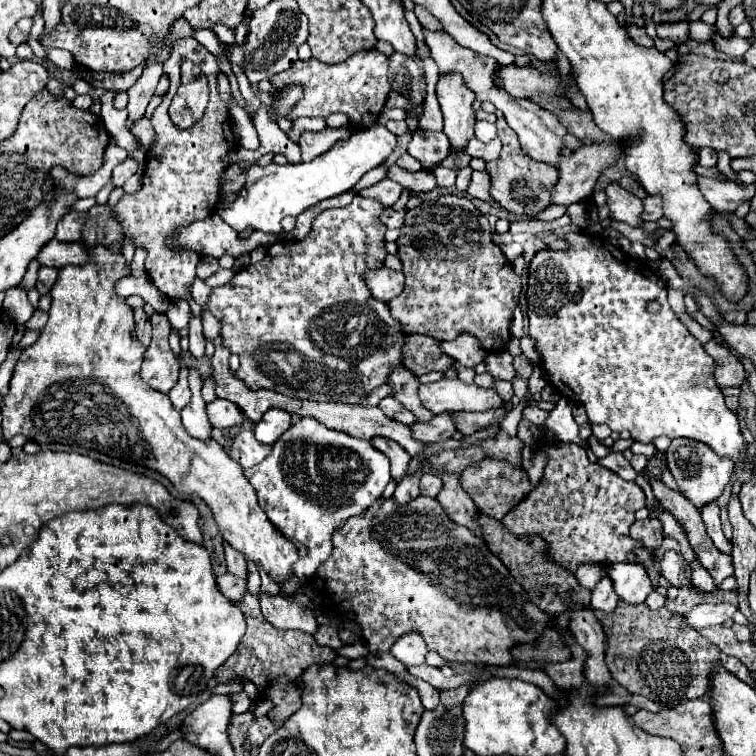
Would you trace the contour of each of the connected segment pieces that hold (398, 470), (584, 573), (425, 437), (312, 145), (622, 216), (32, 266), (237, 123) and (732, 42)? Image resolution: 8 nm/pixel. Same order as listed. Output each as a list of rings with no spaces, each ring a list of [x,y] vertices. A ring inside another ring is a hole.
[[[373,440],[371,444],[383,454],[387,454],[387,458],[391,460],[391,478],[395,482],[403,480],[409,472],[411,456],[407,456],[407,452],[403,452],[403,448],[399,448],[399,444],[395,444],[393,440]]]
[[[579,564],[575,576],[577,576],[579,584],[585,584],[585,588],[593,590],[595,584],[605,576],[605,568],[603,568],[603,564]]]
[[[439,414],[439,416],[433,416],[433,420],[427,424],[421,424],[421,422],[413,424],[411,430],[415,432],[417,440],[423,440],[427,444],[443,442],[455,434],[455,420],[453,420],[453,414]]]
[[[347,126],[341,128],[323,128],[321,132],[303,132],[299,136],[301,156],[305,162],[315,160],[317,156],[329,152],[339,140],[347,140],[351,136],[351,130]]]
[[[609,182],[609,186],[605,186],[605,194],[611,218],[627,222],[629,226],[641,226],[639,216],[643,212],[643,202],[637,196],[627,192],[619,182]]]
[[[31,260],[29,266],[27,266],[27,272],[25,272],[23,280],[21,280],[23,288],[29,290],[29,288],[35,286],[35,282],[37,282],[37,270],[39,270],[39,262],[37,262],[37,260]]]
[[[233,102],[229,108],[229,114],[231,114],[231,124],[233,124],[233,132],[235,132],[237,142],[247,150],[257,150],[259,148],[259,136],[257,136],[253,122],[247,116],[247,112],[237,102]]]
[[[715,32],[715,36],[713,36],[713,42],[717,44],[719,50],[723,50],[723,52],[727,52],[727,54],[733,54],[733,56],[743,56],[743,54],[747,52],[747,48],[753,44],[753,40],[749,40],[749,38],[739,38],[739,36],[729,38],[729,40],[721,40],[721,36],[719,36],[717,32]]]

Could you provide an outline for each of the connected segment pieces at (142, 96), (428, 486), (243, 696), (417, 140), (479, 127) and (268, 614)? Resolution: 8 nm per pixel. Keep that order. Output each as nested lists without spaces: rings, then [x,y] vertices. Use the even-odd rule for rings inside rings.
[[[153,60],[149,66],[145,66],[143,74],[139,76],[139,80],[127,90],[129,94],[129,104],[127,104],[127,112],[129,112],[129,120],[131,122],[137,122],[143,118],[145,114],[145,108],[153,96],[153,90],[159,82],[163,74],[163,68],[161,68],[161,62],[159,60]]]
[[[421,474],[421,494],[423,496],[431,496],[435,498],[439,494],[439,490],[443,488],[443,480],[435,474]]]
[[[247,692],[231,694],[231,702],[233,702],[233,714],[241,714],[241,712],[251,710],[251,698],[247,696]]]
[[[415,130],[407,152],[413,158],[417,158],[423,164],[423,168],[429,168],[449,156],[449,140],[443,132]]]
[[[477,120],[477,122],[475,122],[475,136],[477,136],[481,142],[491,142],[491,140],[497,136],[497,128],[495,128],[495,124],[491,124],[491,122]]]
[[[261,592],[259,604],[261,604],[261,612],[263,612],[265,620],[271,622],[279,630],[301,630],[307,634],[317,632],[317,622],[315,622],[313,610],[287,600],[283,594],[269,596],[269,594]]]

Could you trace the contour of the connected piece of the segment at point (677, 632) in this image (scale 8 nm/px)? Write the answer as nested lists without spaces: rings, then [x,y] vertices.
[[[619,600],[617,608],[611,614],[593,610],[595,618],[601,622],[603,632],[607,636],[607,666],[613,674],[613,678],[627,688],[631,694],[647,696],[661,704],[677,706],[681,700],[697,700],[705,694],[705,690],[711,684],[711,678],[715,676],[715,666],[719,664],[721,650],[703,638],[693,628],[683,628],[683,614],[671,612],[667,608],[651,610],[647,604],[627,604]]]

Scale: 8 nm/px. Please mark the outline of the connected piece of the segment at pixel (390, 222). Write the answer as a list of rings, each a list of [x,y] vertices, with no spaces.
[[[385,208],[379,218],[381,218],[381,222],[383,222],[387,228],[401,228],[401,226],[403,226],[403,216],[405,216],[405,210]]]

